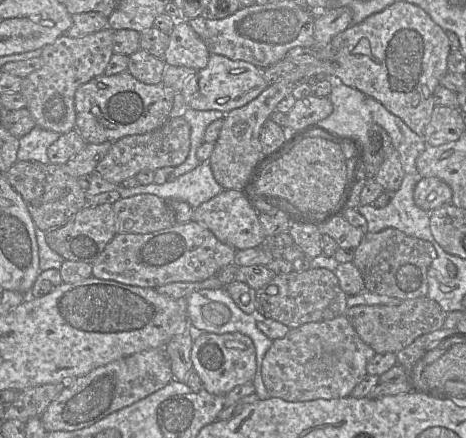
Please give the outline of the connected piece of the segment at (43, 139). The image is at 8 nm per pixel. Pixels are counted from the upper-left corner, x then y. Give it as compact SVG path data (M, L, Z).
M36 125L29 133L19 138L17 161L51 163L47 155L47 149L60 135Z

